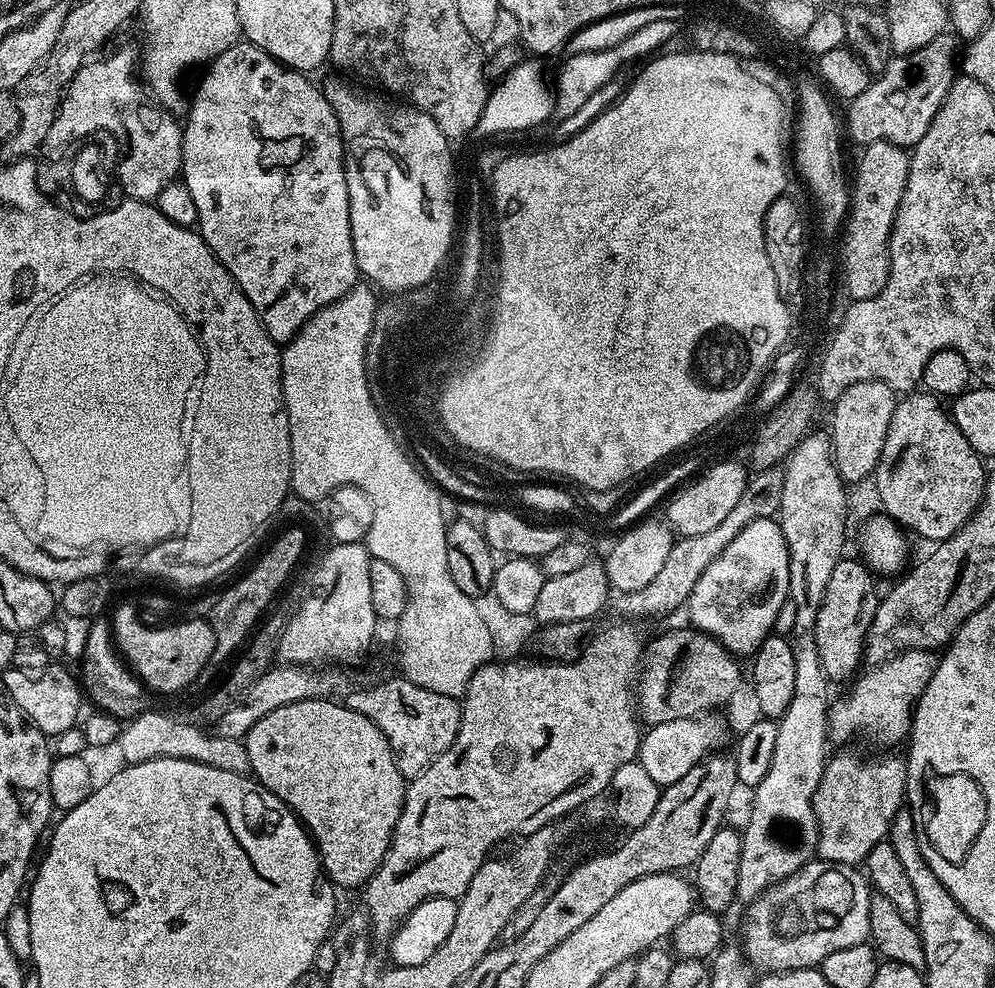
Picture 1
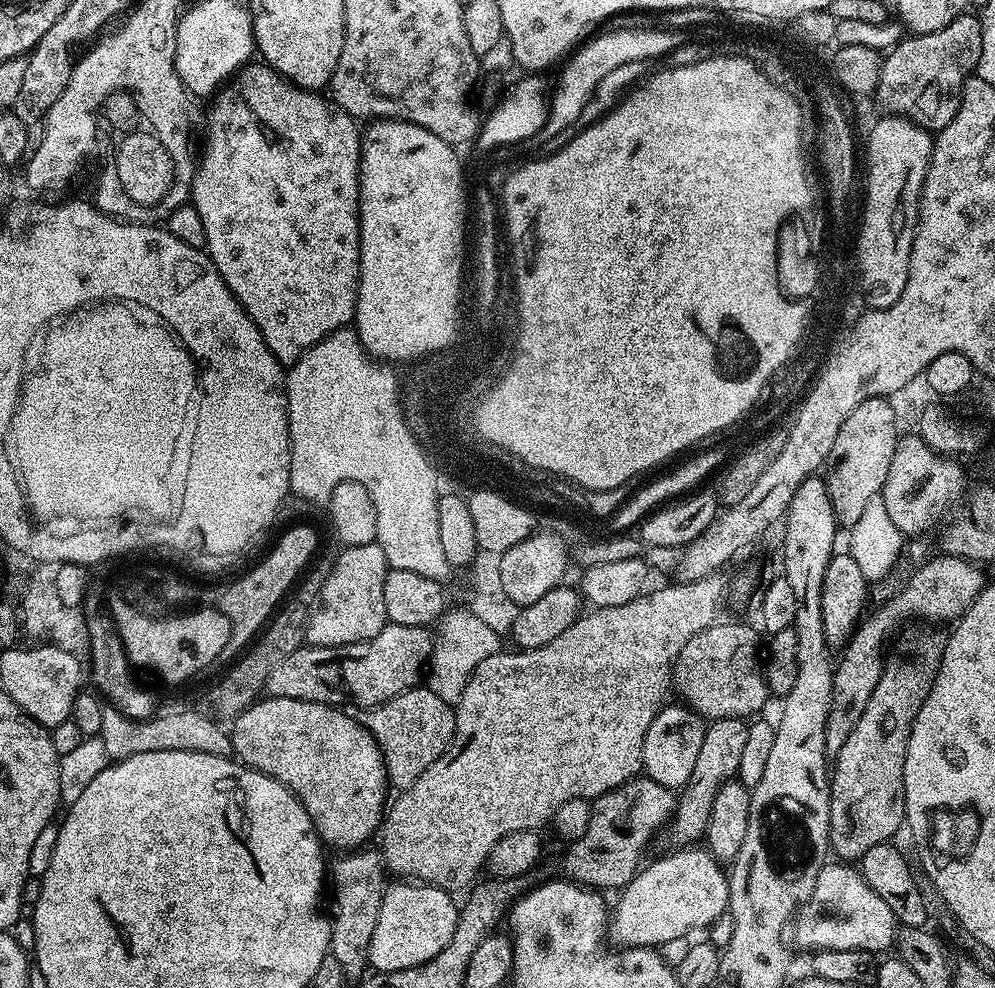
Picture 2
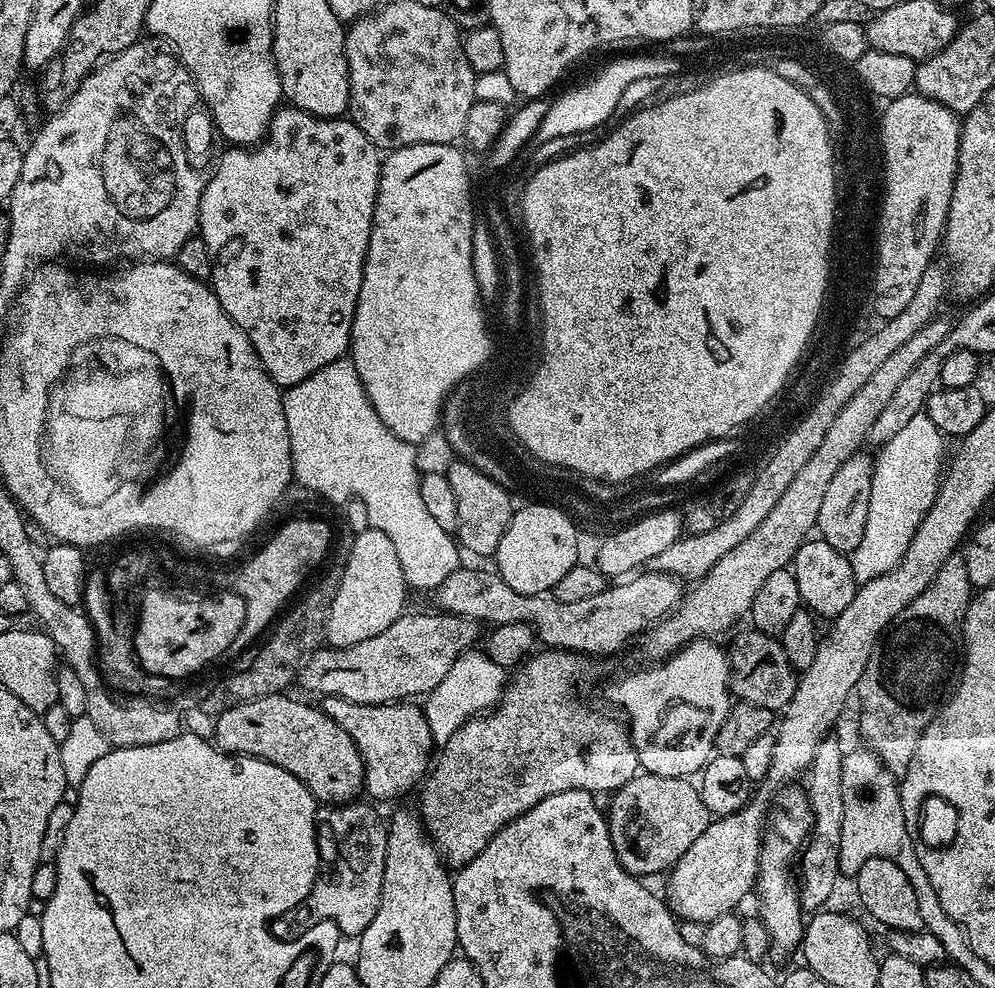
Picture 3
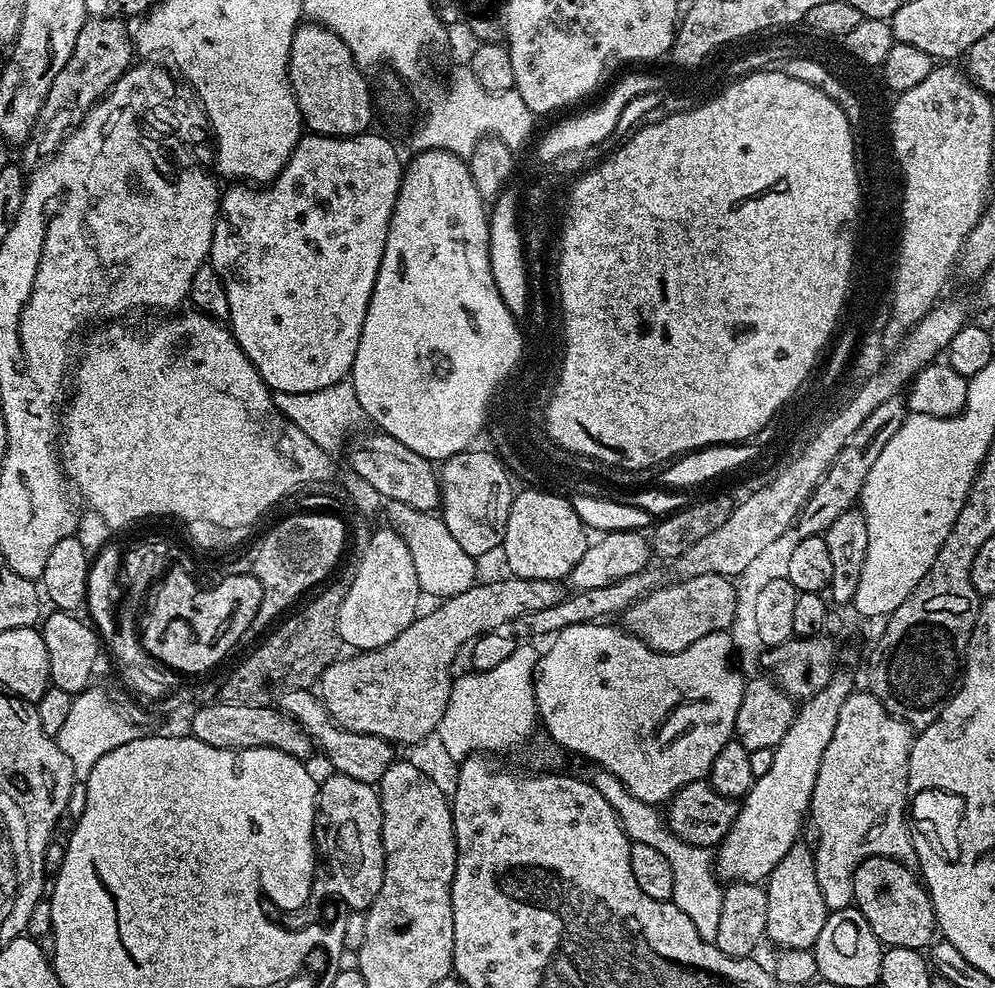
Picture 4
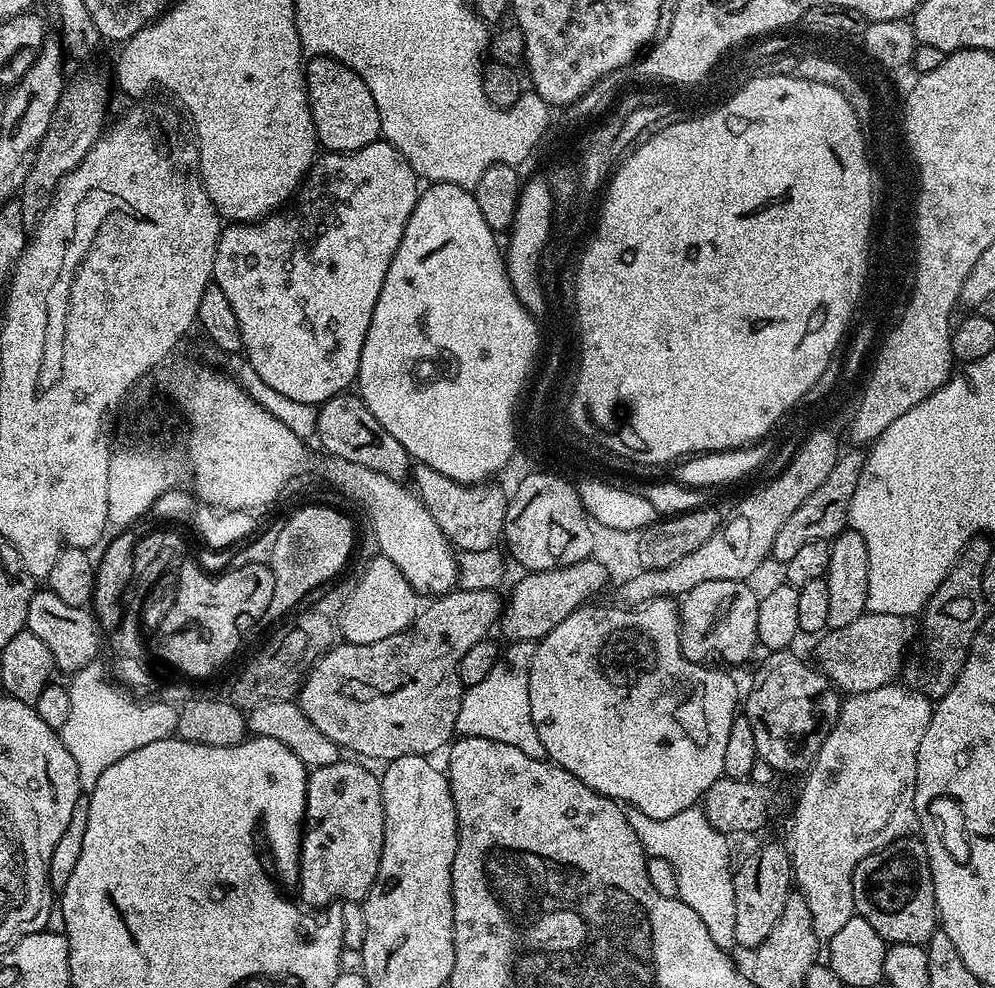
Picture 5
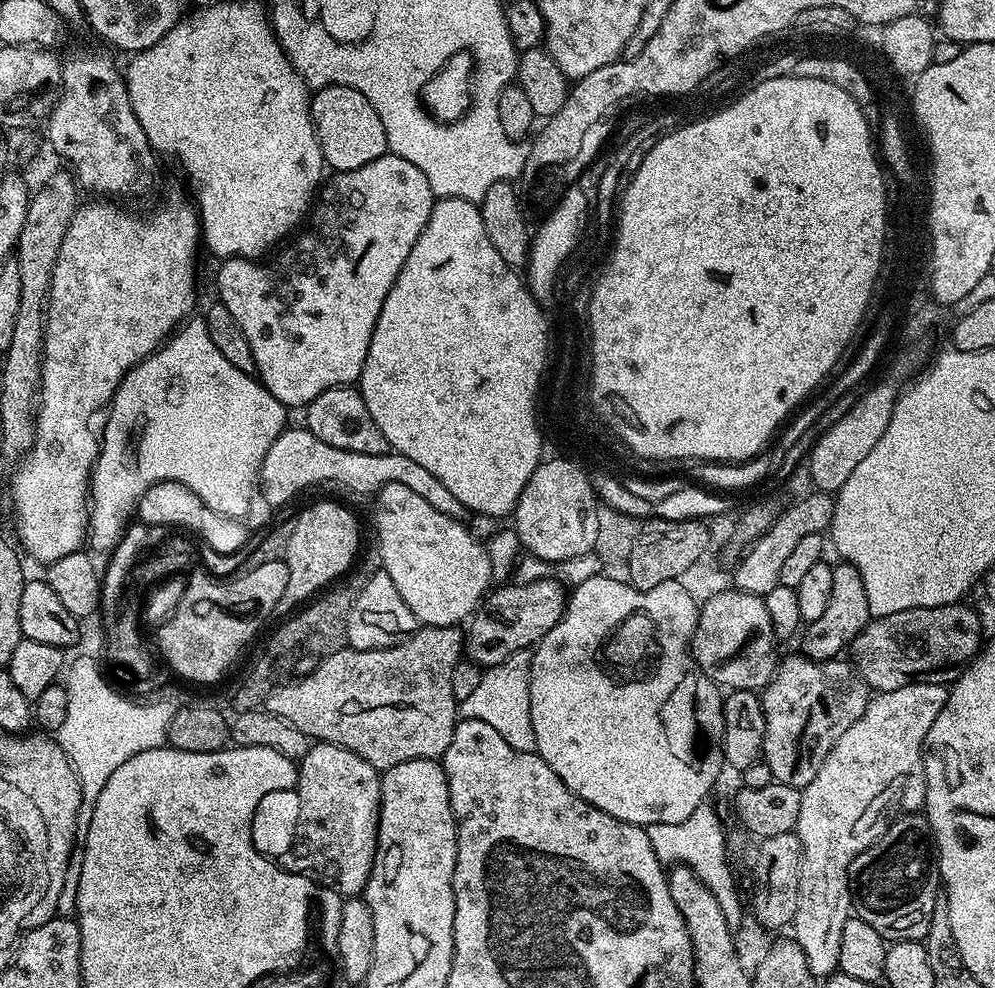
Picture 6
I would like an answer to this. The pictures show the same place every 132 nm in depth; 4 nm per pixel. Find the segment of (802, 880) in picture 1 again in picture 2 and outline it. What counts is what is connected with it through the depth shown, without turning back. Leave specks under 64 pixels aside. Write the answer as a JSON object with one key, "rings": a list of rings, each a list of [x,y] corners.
{"rings":[[[844,862],[825,863],[823,870],[818,874],[818,882],[814,882],[814,890],[809,900],[804,901],[796,910],[794,923],[790,928],[790,936],[796,939],[800,948],[812,948],[811,950],[854,950],[855,952],[884,952],[888,947],[895,945],[898,940],[898,921],[890,911],[890,906],[870,890],[870,886],[860,876],[855,867]]]}

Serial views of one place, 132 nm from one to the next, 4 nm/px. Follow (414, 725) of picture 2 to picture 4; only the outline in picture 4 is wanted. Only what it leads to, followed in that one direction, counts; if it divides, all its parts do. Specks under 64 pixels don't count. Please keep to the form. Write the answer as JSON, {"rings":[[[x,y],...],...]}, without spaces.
{"rings":[[[306,688],[290,690],[280,696],[278,708],[308,735],[309,741],[315,747],[317,744],[324,751],[325,758],[332,763],[331,771],[333,773],[358,778],[358,782],[376,786],[379,785],[384,771],[394,763],[393,745],[377,736],[358,734],[338,726],[315,691]]]}

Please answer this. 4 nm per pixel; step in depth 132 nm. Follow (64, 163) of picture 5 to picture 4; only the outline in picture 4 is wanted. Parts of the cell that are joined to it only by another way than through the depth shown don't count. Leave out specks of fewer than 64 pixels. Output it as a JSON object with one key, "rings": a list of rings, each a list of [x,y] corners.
{"rings":[[[89,18],[84,21],[78,42],[74,42],[74,54],[70,54],[70,62],[58,70],[58,78],[54,78],[54,86],[50,86],[42,110],[38,110],[38,122],[34,122],[32,136],[22,146],[25,165],[39,165],[54,155],[73,128],[87,118],[88,111],[104,99],[128,71],[133,63],[134,40],[130,28],[122,21],[120,18]]]}

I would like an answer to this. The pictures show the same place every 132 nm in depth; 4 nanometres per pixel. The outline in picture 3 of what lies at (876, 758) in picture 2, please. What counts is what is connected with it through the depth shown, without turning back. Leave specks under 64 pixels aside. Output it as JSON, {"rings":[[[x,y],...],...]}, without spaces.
{"rings":[[[954,554],[948,561],[941,566],[938,574],[934,574],[934,578],[930,582],[930,586],[926,586],[926,590],[922,590],[922,594],[918,594],[918,598],[914,598],[914,602],[910,602],[910,606],[903,608],[898,615],[888,623],[884,630],[884,635],[877,640],[874,650],[870,654],[870,662],[866,662],[866,666],[862,670],[862,678],[856,684],[854,693],[855,699],[860,699],[860,736],[869,752],[873,752],[876,757],[883,762],[892,772],[893,776],[902,778],[906,774],[906,770],[910,766],[910,762],[914,758],[914,750],[918,750],[918,738],[922,738],[922,734],[926,730],[926,726],[930,726],[930,722],[940,711],[946,697],[955,689],[959,678],[960,669],[962,667],[962,625],[964,623],[964,615],[968,609],[968,604],[972,601],[974,589],[970,578],[966,574],[966,562],[963,555]]]}

